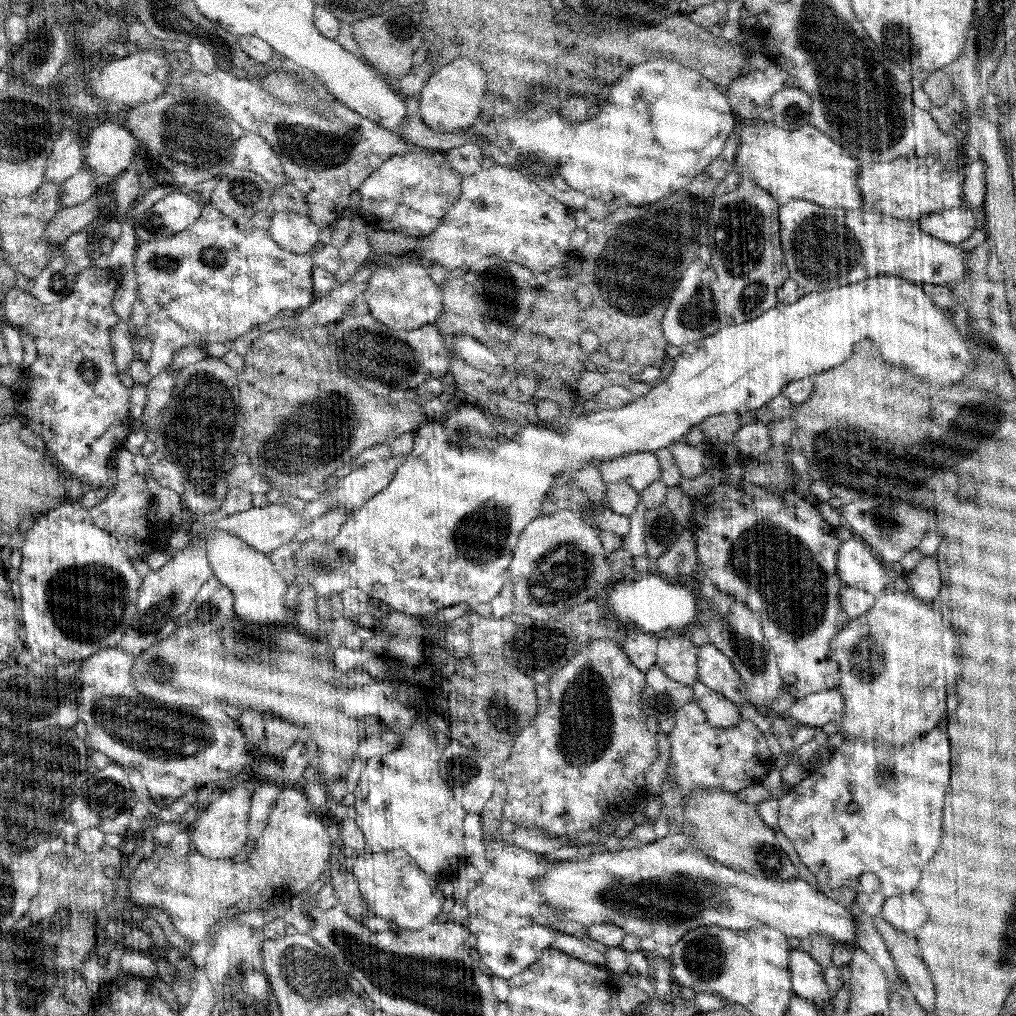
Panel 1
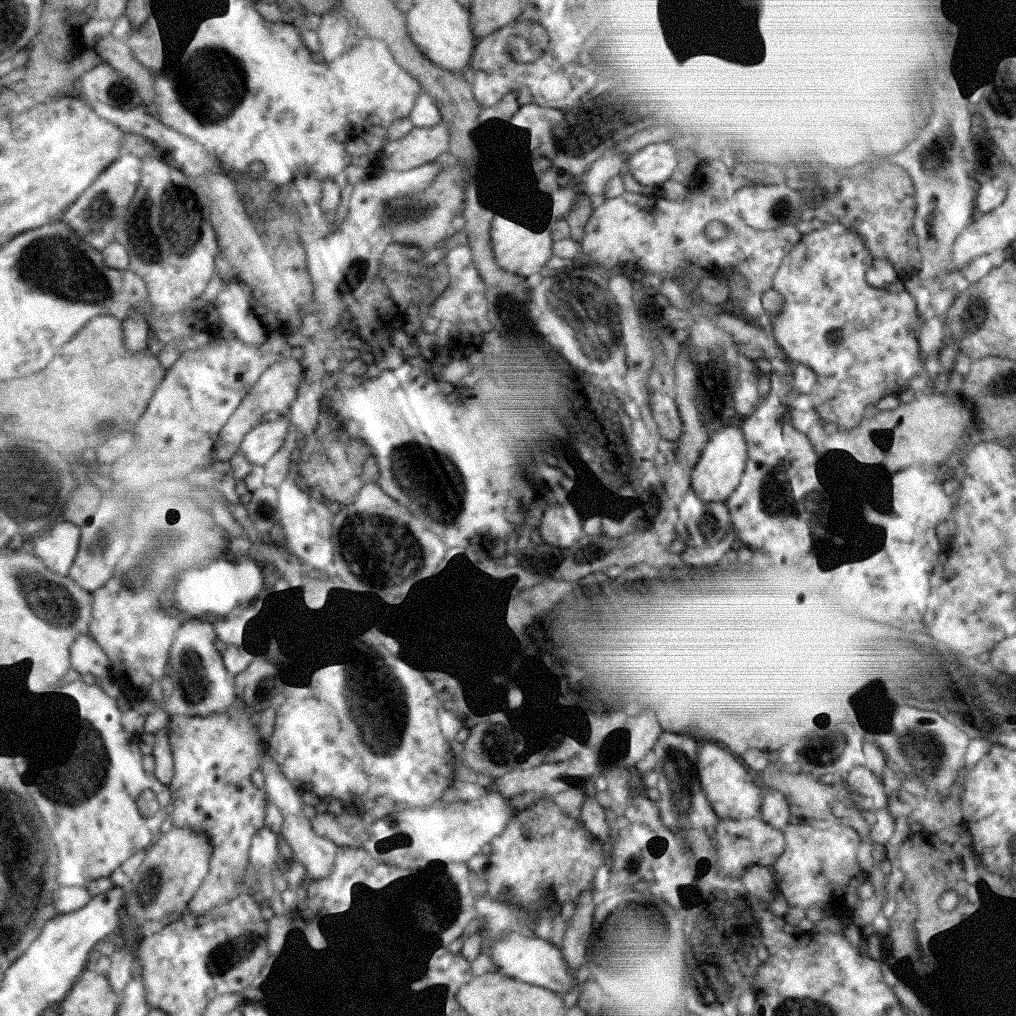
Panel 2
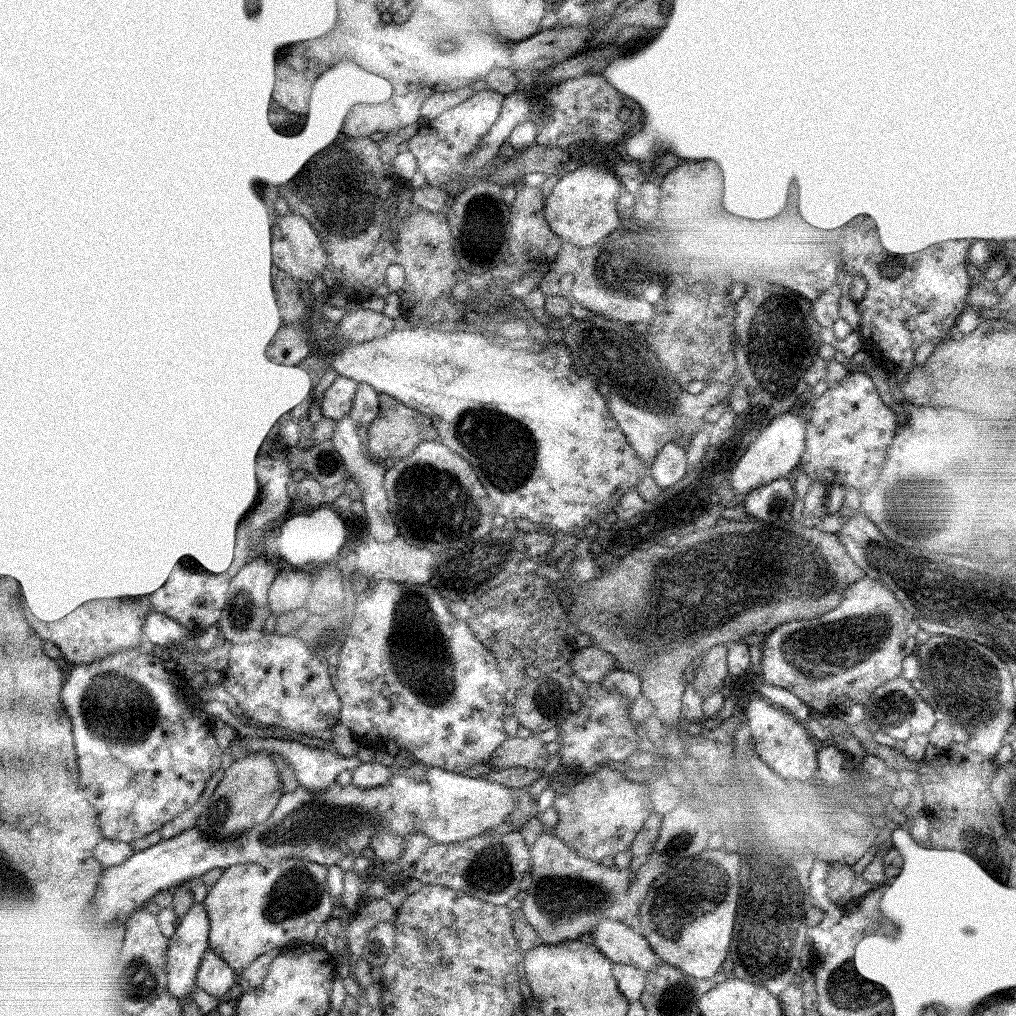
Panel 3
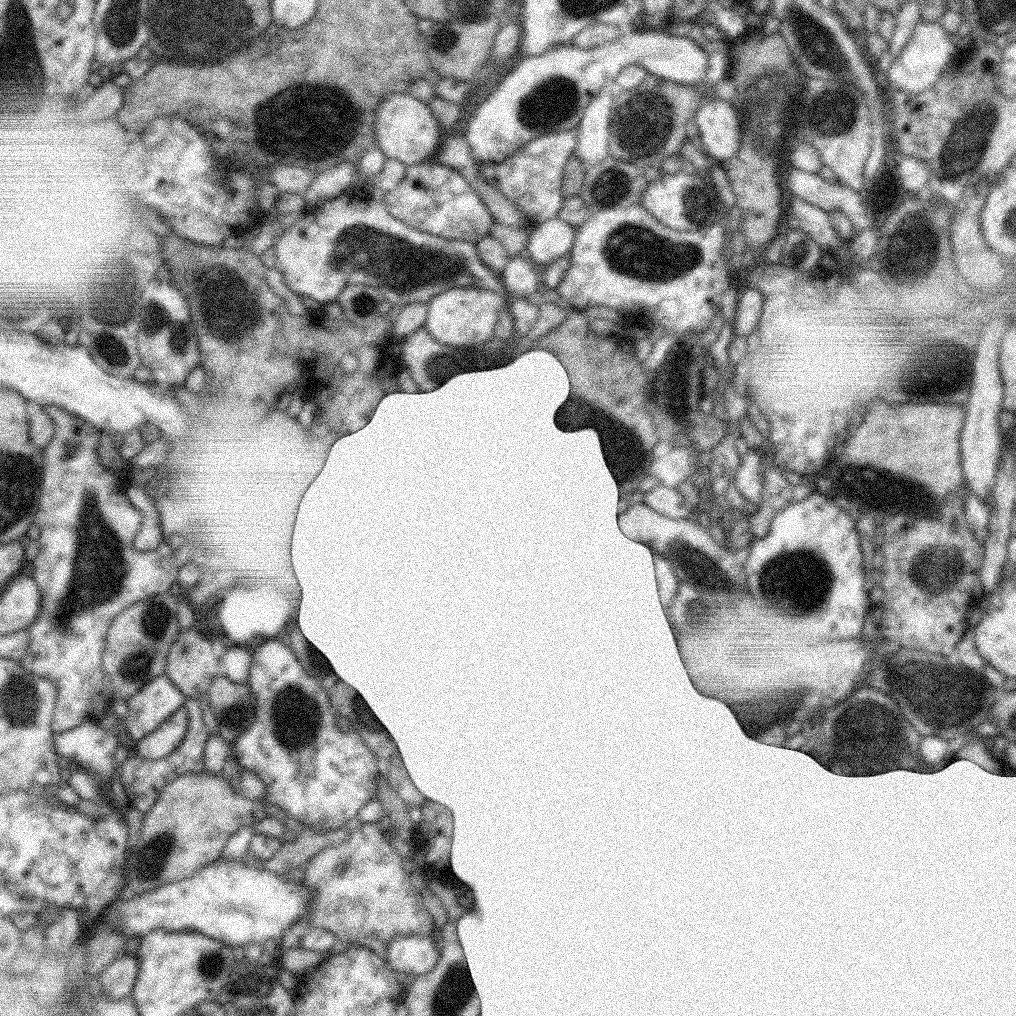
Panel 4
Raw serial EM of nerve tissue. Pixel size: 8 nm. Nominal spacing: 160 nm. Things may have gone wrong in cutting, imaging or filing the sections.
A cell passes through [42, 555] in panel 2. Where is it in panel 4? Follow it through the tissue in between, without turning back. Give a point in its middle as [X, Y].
[19, 608]

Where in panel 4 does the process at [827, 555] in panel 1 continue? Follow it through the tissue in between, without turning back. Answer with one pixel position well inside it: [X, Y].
[87, 571]

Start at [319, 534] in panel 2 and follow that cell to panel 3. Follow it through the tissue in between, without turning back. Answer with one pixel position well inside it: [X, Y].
[369, 475]

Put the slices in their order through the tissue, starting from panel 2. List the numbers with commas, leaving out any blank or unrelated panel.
2, 3, 1, 4

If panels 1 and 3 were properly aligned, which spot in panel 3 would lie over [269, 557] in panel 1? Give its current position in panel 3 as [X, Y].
[722, 470]

